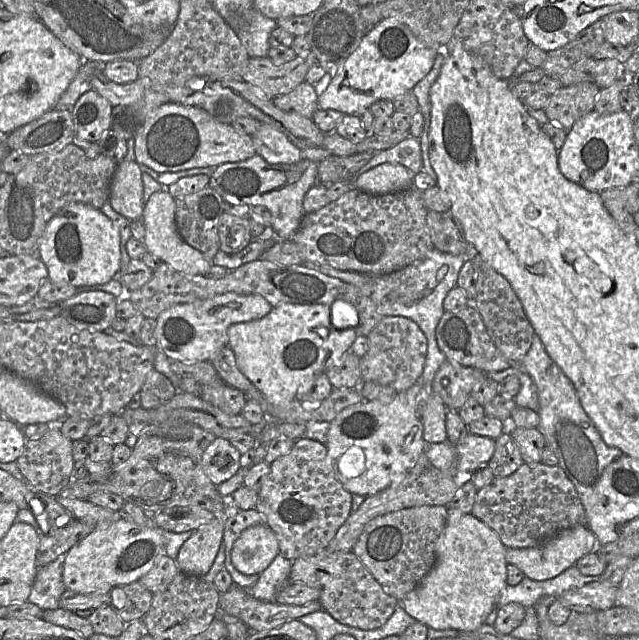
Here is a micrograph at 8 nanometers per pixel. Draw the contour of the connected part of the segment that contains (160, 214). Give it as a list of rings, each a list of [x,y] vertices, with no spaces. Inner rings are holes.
[[[168,191],[153,193],[144,205],[142,222],[145,227],[143,244],[146,251],[157,256],[162,262],[167,263],[173,269],[187,275],[208,275],[213,264],[203,254],[187,244],[180,236],[175,223],[176,203]]]

